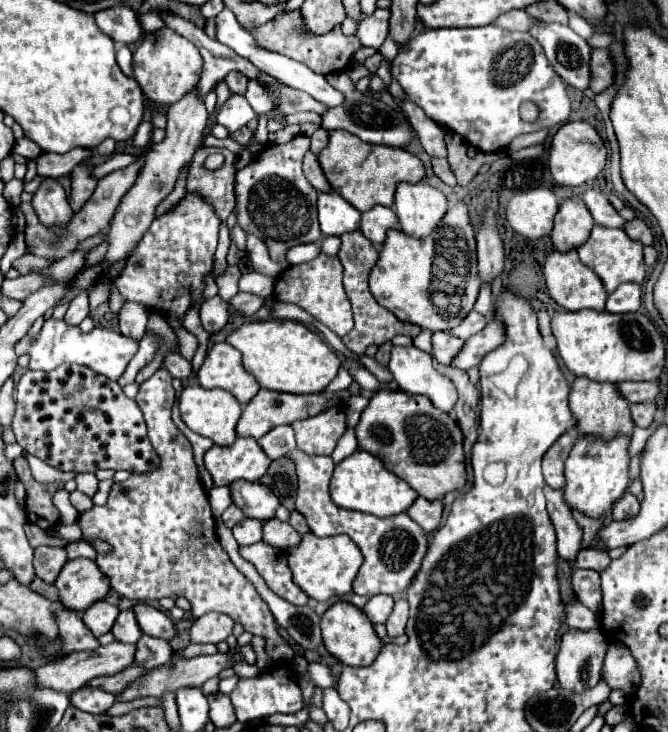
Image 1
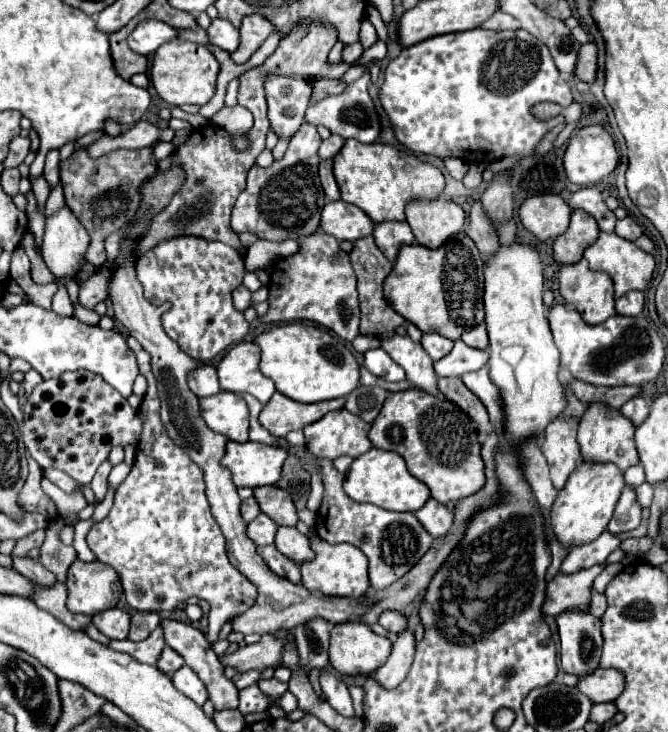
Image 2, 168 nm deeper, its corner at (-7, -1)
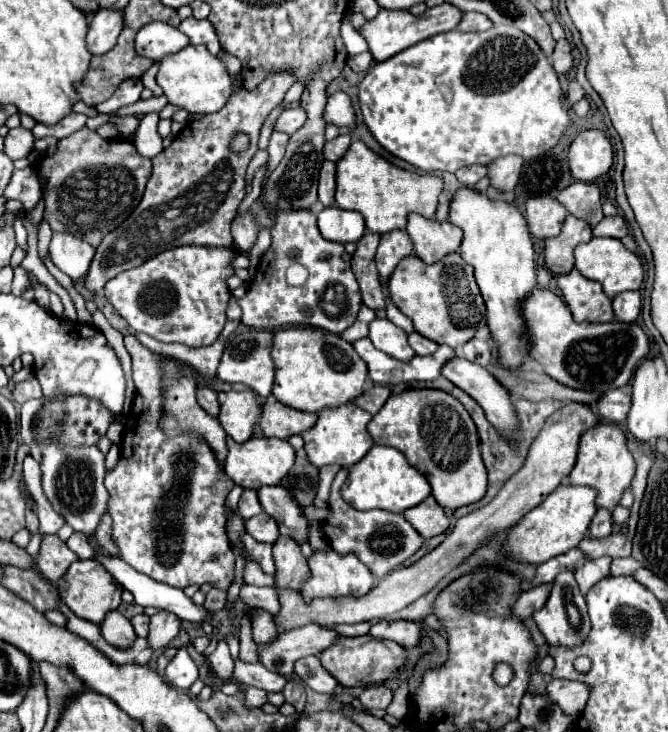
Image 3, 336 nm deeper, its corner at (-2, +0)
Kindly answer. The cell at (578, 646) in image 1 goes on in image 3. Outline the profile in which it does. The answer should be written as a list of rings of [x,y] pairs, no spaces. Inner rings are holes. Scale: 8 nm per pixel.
[[[566,571],[560,577],[556,577],[552,593],[548,597],[548,603],[544,605],[544,609],[536,611],[534,621],[552,647],[578,647],[580,643],[584,643],[588,639],[592,625],[590,625],[590,619],[588,619],[586,601],[582,597],[580,589],[578,589],[574,573]]]

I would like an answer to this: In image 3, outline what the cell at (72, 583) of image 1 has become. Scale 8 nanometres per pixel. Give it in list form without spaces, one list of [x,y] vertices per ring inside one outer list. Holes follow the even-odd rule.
[[[90,559],[90,561],[74,561],[66,575],[58,581],[58,589],[60,589],[60,599],[64,605],[68,605],[68,609],[86,621],[92,621],[96,625],[102,623],[104,615],[112,609],[116,609],[120,605],[120,593],[122,587],[116,583],[116,579],[112,579],[112,575],[108,575],[108,571],[104,571],[104,567],[100,567],[100,561]]]

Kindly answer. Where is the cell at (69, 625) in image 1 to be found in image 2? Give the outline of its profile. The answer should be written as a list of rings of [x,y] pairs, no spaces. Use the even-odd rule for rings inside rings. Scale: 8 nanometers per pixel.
[[[55,582],[49,588],[45,588],[41,584],[33,584],[33,586],[35,586],[33,602],[39,608],[51,612],[59,622],[67,624],[73,630],[81,630],[85,624],[91,622],[89,616],[77,616],[77,614],[73,614],[73,612],[67,610],[67,606],[65,606],[65,600],[67,600],[67,588],[65,588],[65,584]]]

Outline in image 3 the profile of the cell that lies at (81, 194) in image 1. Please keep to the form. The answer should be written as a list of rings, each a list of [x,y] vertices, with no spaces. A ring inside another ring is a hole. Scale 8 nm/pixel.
[[[86,127],[60,139],[56,153],[52,157],[42,155],[36,169],[38,175],[48,181],[44,189],[44,219],[50,227],[60,227],[62,223],[88,223],[86,227],[90,229],[86,229],[82,237],[92,247],[98,247],[102,237],[136,209],[152,173],[150,159],[142,157],[134,143],[124,139],[102,139],[96,131]]]

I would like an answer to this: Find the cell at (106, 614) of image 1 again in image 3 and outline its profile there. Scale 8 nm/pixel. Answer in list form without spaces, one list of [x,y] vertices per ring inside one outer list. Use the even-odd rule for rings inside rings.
[[[110,611],[104,617],[104,621],[100,623],[100,633],[110,645],[120,647],[120,649],[130,647],[130,643],[136,639],[132,623],[120,611]]]

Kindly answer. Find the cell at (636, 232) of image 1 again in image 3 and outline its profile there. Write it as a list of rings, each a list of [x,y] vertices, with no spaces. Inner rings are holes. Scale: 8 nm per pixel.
[[[620,215],[616,217],[604,217],[596,227],[594,227],[594,237],[614,237],[622,239],[628,235],[628,227]]]

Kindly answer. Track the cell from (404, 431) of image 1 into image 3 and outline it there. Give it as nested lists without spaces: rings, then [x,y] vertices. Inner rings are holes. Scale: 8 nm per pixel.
[[[406,389],[390,395],[384,407],[368,423],[376,445],[388,445],[404,453],[408,463],[426,475],[438,505],[458,509],[476,503],[486,493],[486,467],[480,457],[480,439],[468,411],[456,397],[436,389]]]

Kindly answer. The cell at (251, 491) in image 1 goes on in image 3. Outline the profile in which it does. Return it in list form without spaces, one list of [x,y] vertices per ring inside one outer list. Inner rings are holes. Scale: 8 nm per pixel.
[[[260,487],[258,499],[272,519],[276,519],[280,535],[292,535],[298,543],[306,541],[308,537],[308,523],[304,521],[302,507],[292,499],[292,495],[284,487]]]

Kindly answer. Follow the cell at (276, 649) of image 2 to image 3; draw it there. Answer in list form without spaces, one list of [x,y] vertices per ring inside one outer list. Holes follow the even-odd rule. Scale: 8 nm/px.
[[[304,625],[278,635],[274,641],[258,645],[258,661],[280,675],[292,675],[294,663],[308,655],[320,655],[338,637],[336,631]]]

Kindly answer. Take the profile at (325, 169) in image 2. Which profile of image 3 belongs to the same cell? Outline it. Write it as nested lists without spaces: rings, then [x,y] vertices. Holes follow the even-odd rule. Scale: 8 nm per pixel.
[[[324,161],[318,179],[318,201],[324,207],[334,205],[334,193],[336,193],[336,165],[332,161]]]

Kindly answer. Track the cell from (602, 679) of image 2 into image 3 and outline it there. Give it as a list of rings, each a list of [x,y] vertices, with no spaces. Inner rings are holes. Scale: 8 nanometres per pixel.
[[[552,679],[548,683],[546,691],[552,701],[556,701],[562,711],[568,711],[568,715],[580,715],[588,703],[590,687],[582,681],[568,681],[568,679]]]

